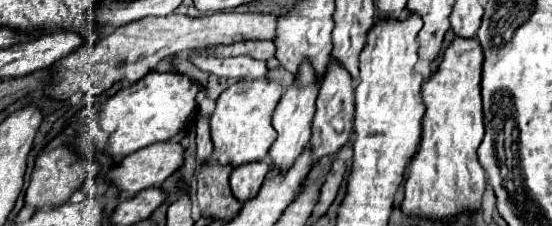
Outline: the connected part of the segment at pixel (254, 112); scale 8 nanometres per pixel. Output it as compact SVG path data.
M238 81L230 85L216 101L216 111L210 117L210 131L214 141L216 159L222 165L244 165L250 161L262 161L276 139L276 131L270 123L272 109L278 105L284 87L278 81Z

